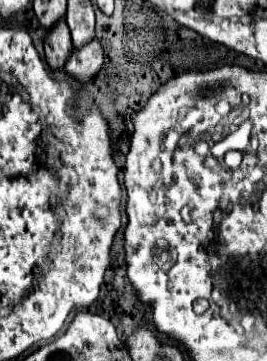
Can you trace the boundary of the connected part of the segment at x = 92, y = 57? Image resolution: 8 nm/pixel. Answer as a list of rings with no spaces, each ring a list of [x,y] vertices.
[[[93,38],[81,48],[73,48],[73,52],[65,62],[65,70],[85,82],[99,72],[101,64],[103,64],[103,46],[99,44],[97,38]]]

